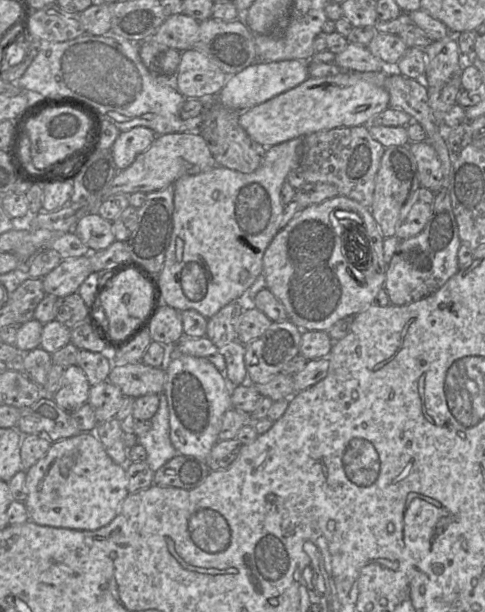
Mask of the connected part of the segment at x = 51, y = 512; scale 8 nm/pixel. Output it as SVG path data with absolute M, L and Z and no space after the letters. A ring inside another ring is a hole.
M80 432L52 442L47 453L26 470L25 506L29 518L38 525L76 530L97 530L108 525L117 515L128 496L126 466L115 463L94 432Z

